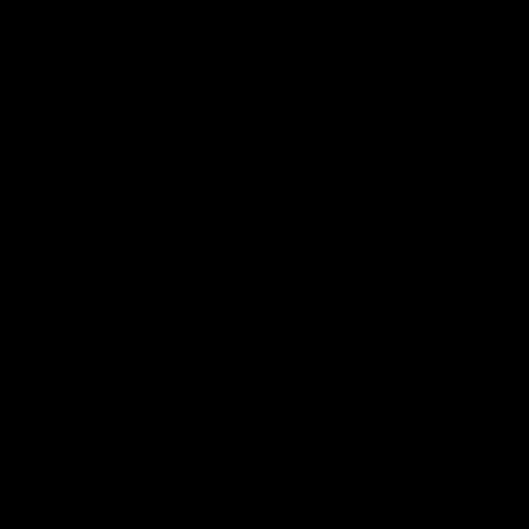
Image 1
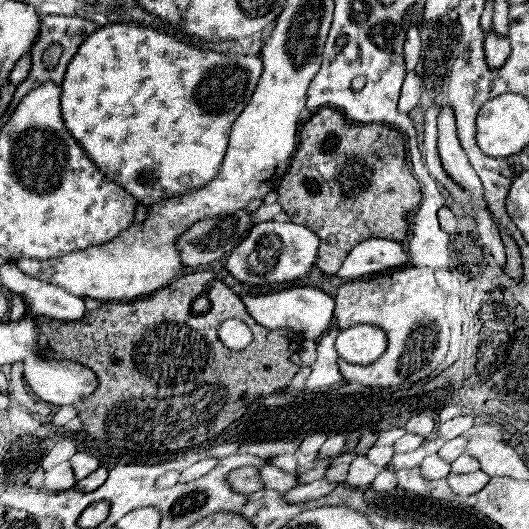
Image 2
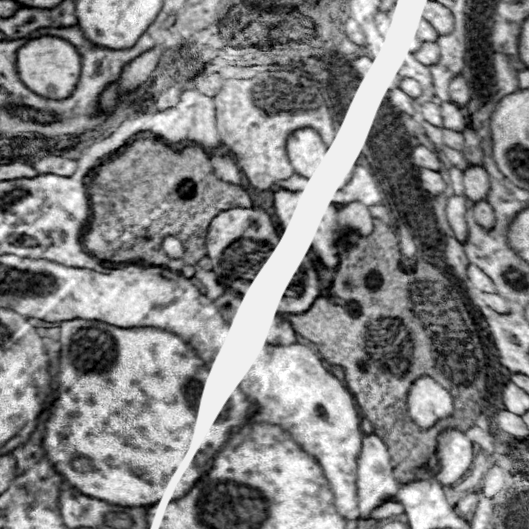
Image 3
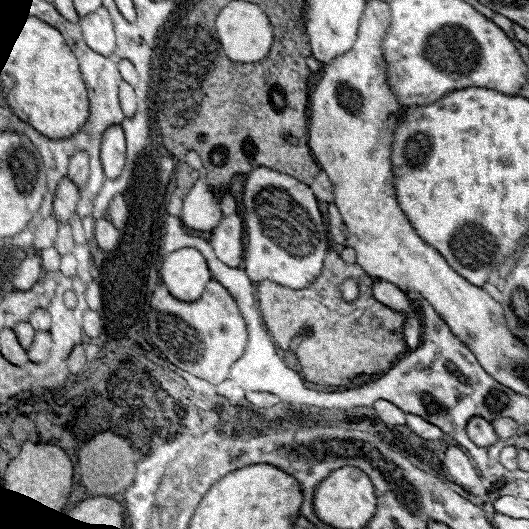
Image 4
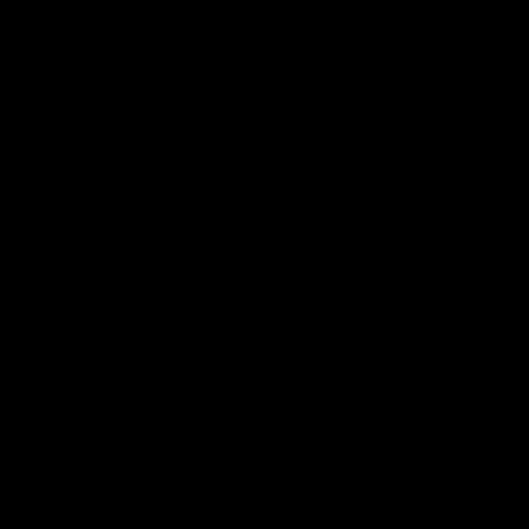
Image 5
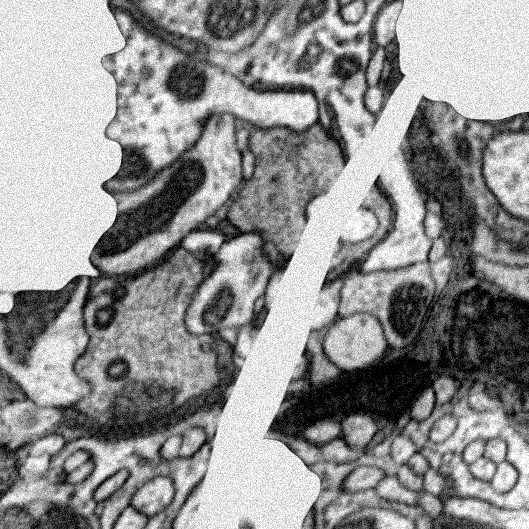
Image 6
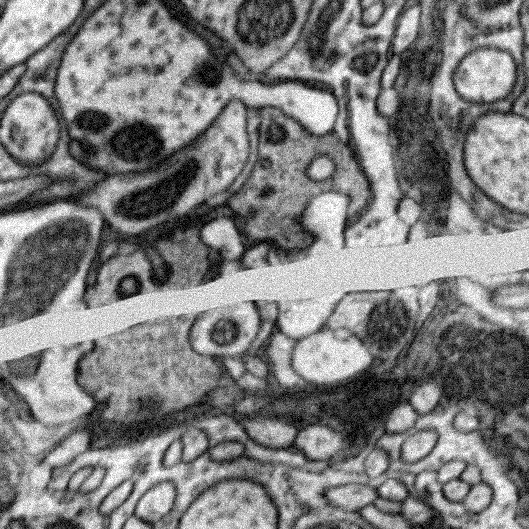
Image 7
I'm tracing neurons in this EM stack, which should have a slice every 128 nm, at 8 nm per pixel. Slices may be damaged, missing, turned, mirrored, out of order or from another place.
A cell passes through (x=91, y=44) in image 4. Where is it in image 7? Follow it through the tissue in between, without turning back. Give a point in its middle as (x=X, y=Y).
(x=155, y=505)

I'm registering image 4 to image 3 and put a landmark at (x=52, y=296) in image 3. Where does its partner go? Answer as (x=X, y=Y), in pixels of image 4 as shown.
(x=473, y=315)

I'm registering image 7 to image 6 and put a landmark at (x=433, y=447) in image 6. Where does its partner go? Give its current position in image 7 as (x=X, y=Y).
(x=407, y=469)

